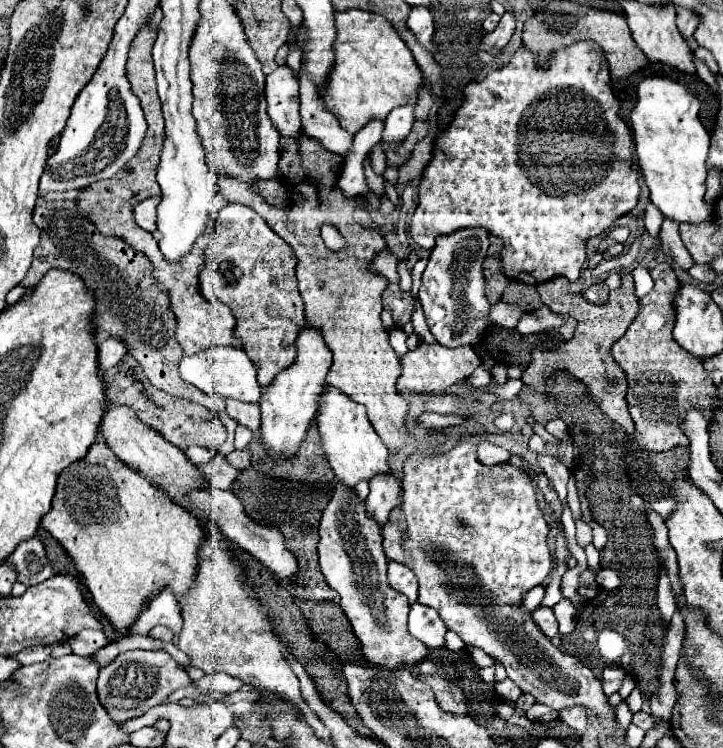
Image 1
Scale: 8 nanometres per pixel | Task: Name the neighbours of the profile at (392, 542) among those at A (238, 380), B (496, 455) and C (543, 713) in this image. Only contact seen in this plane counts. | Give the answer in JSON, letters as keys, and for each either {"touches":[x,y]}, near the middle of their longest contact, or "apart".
{"A":"apart","B":{"touches":[485,464]},"C":{"touches":[548,706]}}

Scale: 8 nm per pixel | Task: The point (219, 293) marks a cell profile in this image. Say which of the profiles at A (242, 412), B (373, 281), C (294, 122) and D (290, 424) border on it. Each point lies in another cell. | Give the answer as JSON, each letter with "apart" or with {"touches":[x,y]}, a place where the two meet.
{"A":"apart","B":{"touches":[286,242]},"C":"apart","D":{"touches":[292,361]}}

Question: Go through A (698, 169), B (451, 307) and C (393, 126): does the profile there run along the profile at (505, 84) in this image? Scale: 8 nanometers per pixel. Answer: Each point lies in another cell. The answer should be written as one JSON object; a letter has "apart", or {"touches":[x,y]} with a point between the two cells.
{"A":{"touches":[633,149]},"B":{"touches":[457,230]},"C":"apart"}

